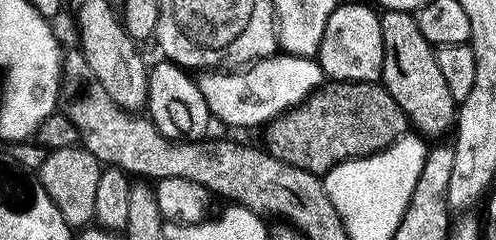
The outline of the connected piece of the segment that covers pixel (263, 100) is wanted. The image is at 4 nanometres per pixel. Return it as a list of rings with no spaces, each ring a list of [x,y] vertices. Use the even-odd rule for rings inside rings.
[[[285,54],[259,60],[241,70],[210,70],[203,76],[206,77],[201,77],[198,85],[215,121],[223,120],[230,128],[259,129],[269,126],[277,116],[301,106],[328,80],[317,59]]]

